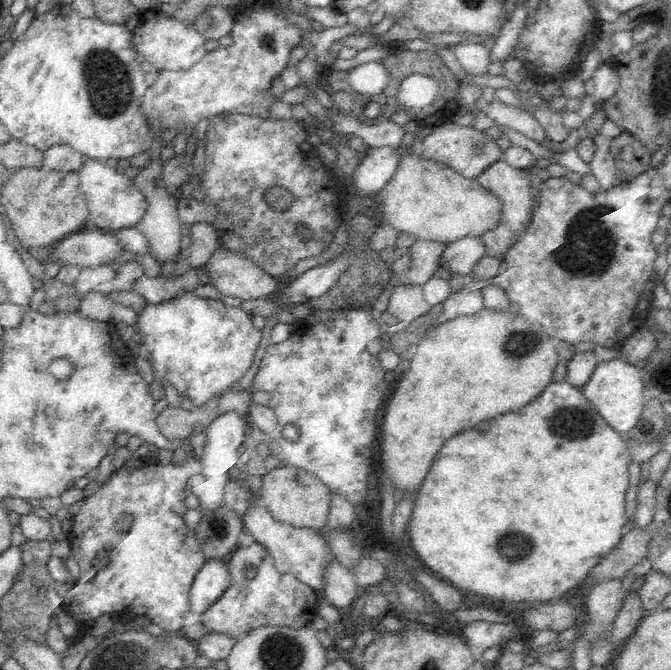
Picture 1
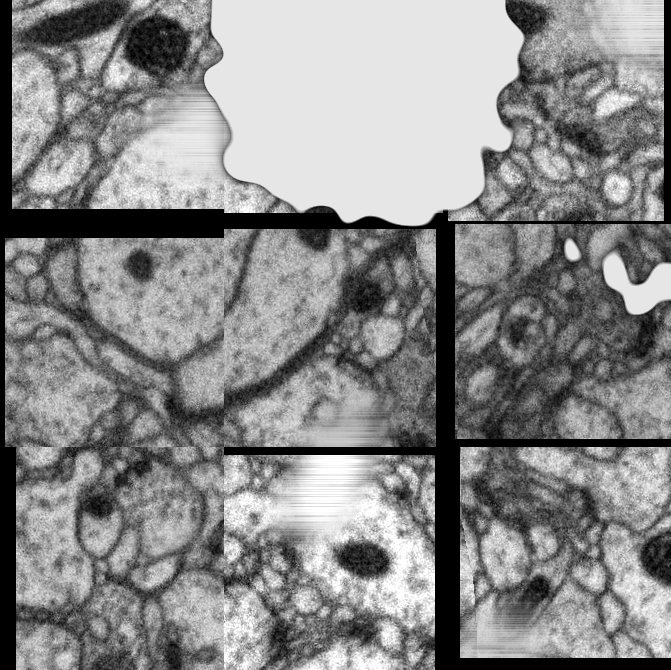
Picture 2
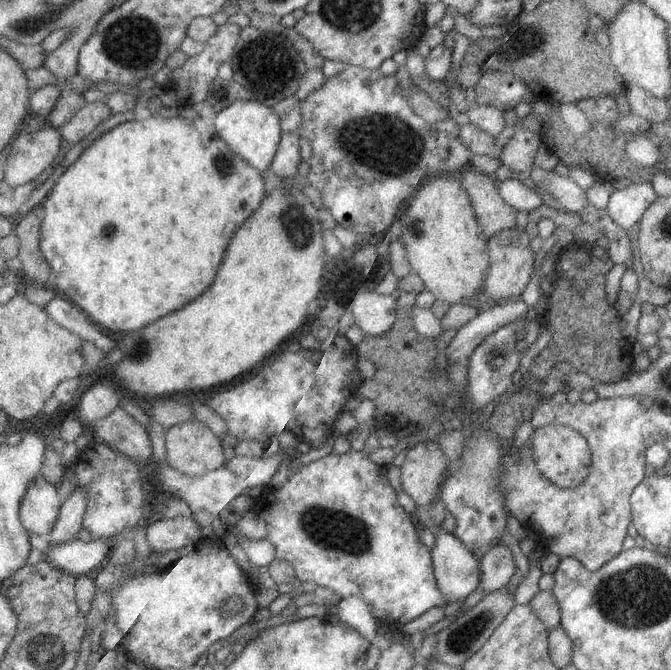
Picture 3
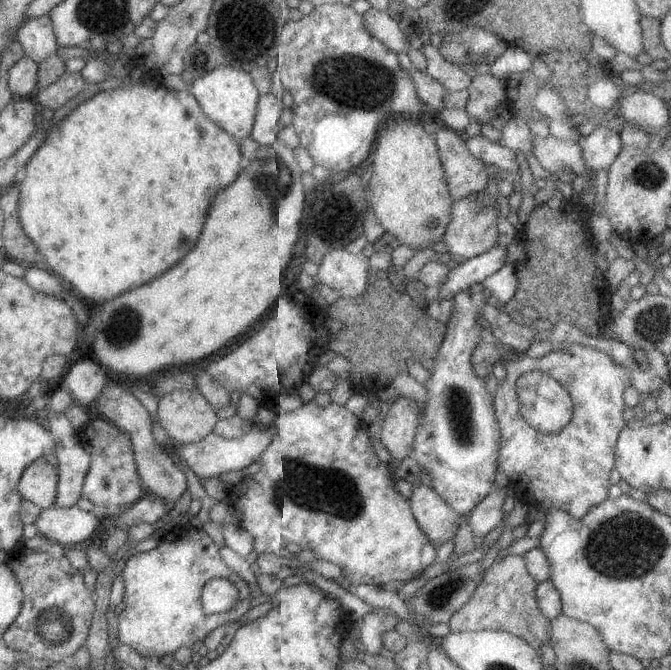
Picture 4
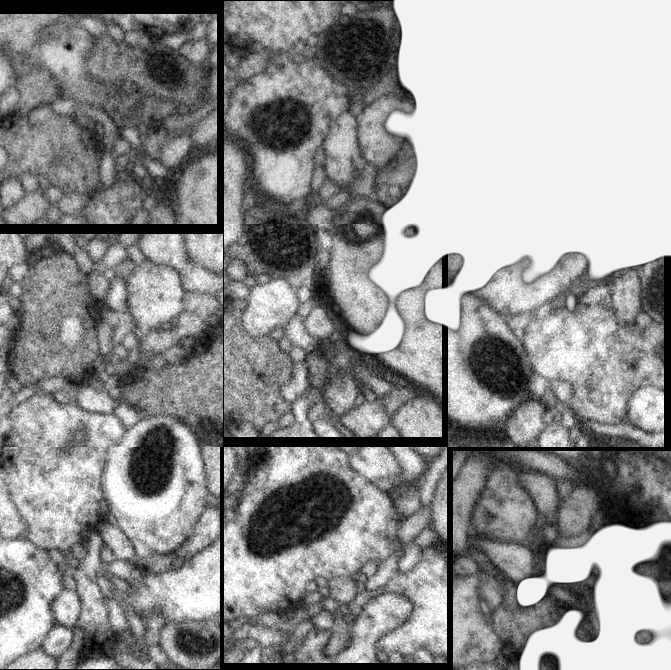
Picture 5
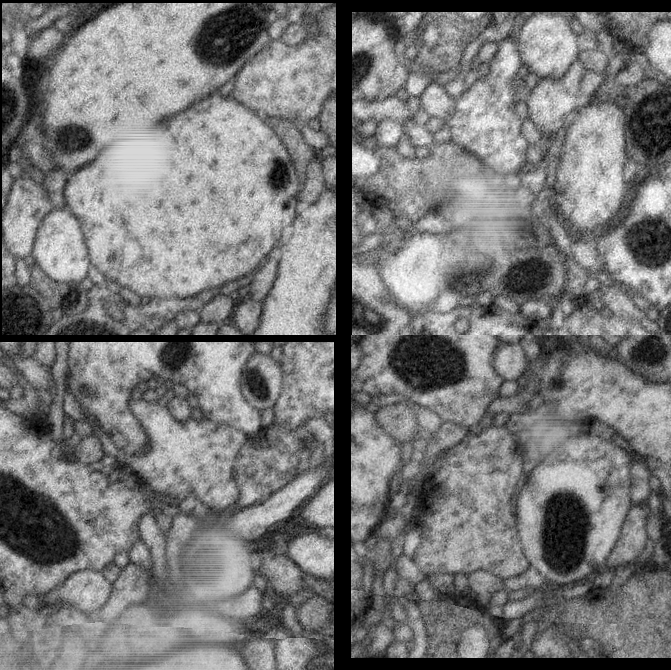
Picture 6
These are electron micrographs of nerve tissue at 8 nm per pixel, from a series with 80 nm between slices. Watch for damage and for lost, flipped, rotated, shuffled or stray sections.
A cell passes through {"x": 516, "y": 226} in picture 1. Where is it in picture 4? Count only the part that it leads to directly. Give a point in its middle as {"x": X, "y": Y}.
{"x": 465, "y": 176}

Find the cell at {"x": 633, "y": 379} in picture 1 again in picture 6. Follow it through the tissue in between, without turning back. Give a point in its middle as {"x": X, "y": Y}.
{"x": 60, "y": 250}

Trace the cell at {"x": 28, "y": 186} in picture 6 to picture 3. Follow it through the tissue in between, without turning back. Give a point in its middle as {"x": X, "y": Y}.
{"x": 285, "y": 163}

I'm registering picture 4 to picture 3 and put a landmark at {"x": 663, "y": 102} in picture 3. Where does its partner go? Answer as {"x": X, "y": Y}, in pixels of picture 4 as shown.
{"x": 628, "y": 47}

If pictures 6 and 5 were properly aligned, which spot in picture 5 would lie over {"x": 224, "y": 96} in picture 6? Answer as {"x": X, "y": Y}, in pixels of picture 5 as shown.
{"x": 514, "y": 314}

